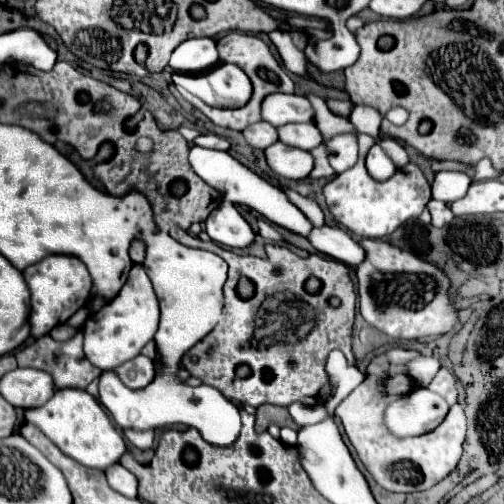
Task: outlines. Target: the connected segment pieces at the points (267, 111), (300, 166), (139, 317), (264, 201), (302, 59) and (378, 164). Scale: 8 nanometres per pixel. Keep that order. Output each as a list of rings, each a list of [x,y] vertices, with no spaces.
[[[275,93],[275,95],[265,97],[265,101],[261,103],[261,117],[273,127],[287,125],[287,123],[313,123],[315,121],[315,113],[309,101],[295,93],[293,95]]]
[[[281,141],[265,149],[269,169],[285,179],[305,179],[313,169],[313,157],[297,147],[289,147]]]
[[[133,265],[127,283],[121,287],[119,295],[103,305],[99,311],[91,313],[83,325],[85,335],[85,357],[101,371],[113,371],[129,359],[135,359],[141,349],[155,337],[159,323],[159,305],[153,293],[151,281],[143,265]]]
[[[191,147],[189,153],[189,163],[193,167],[193,171],[213,189],[217,189],[227,201],[231,201],[233,205],[247,205],[255,211],[259,211],[263,217],[267,217],[271,223],[285,227],[293,233],[299,233],[303,237],[309,235],[309,231],[313,229],[313,225],[305,219],[305,215],[287,199],[287,195],[273,187],[269,181],[261,179],[259,175],[255,175],[251,169],[247,169],[245,165],[241,165],[237,159],[233,159],[227,151],[213,151],[213,149],[203,149],[203,147]]]
[[[271,31],[268,33],[269,39],[273,41],[273,45],[277,47],[279,55],[282,59],[284,67],[291,73],[298,76],[305,77],[306,79],[311,79],[307,69],[306,69],[306,56],[303,51],[299,51],[289,33],[287,31]]]
[[[375,143],[367,155],[367,171],[375,181],[387,181],[397,169],[391,163],[391,159],[381,151],[381,147]]]

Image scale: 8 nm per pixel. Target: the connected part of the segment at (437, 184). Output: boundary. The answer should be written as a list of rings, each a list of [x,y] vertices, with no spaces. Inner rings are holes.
[[[439,171],[439,173],[435,173],[435,179],[431,183],[431,195],[433,195],[433,199],[439,199],[449,205],[449,203],[465,197],[469,185],[471,185],[471,177],[467,173]]]

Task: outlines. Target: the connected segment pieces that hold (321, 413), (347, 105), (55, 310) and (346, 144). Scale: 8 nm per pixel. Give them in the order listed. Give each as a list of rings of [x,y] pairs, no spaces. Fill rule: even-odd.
[[[300,402],[293,403],[288,407],[288,411],[295,423],[300,426],[317,423],[325,419],[325,404],[320,403],[314,406],[306,406]]]
[[[327,99],[327,107],[329,107],[333,113],[343,115],[343,117],[347,117],[347,115],[351,113],[351,109],[353,109],[351,101],[337,101],[337,99]]]
[[[49,255],[43,261],[29,265],[23,271],[25,283],[31,291],[31,335],[43,337],[49,335],[49,331],[61,323],[65,323],[77,309],[87,305],[89,293],[91,293],[91,277],[87,273],[87,267],[77,261],[77,257],[71,255]]]
[[[341,133],[331,139],[323,139],[325,149],[329,149],[329,163],[335,173],[343,173],[357,161],[357,135]]]

